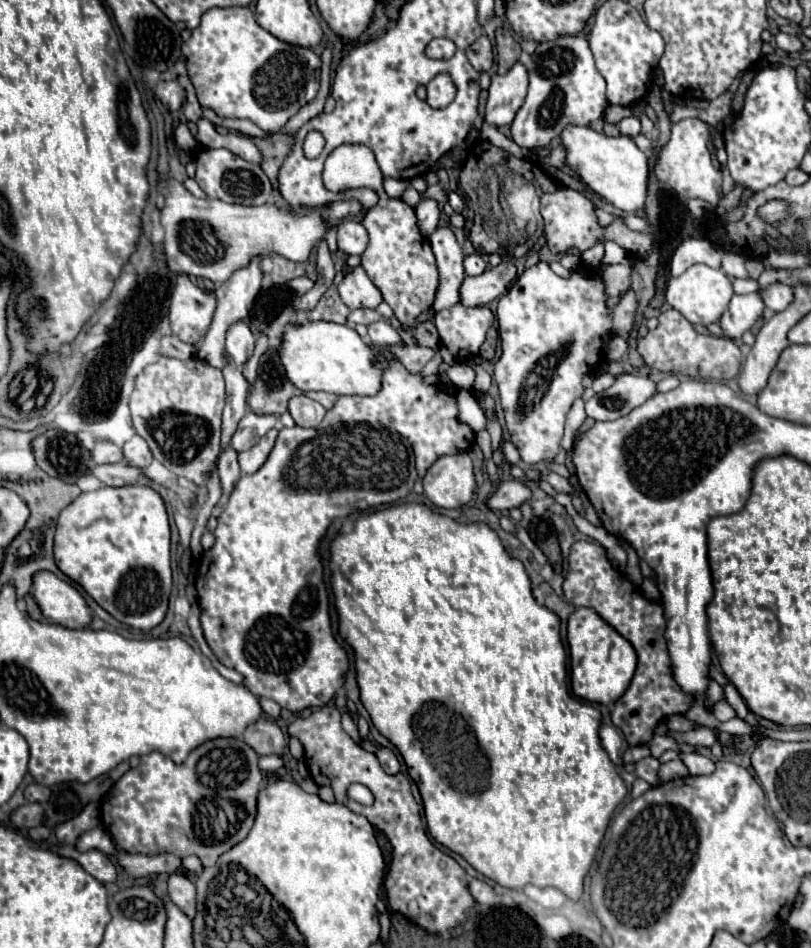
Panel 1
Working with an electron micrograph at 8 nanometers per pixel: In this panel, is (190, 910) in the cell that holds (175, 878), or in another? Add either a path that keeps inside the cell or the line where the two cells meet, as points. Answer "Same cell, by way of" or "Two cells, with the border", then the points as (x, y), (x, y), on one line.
Same cell, by way of (191, 904)

